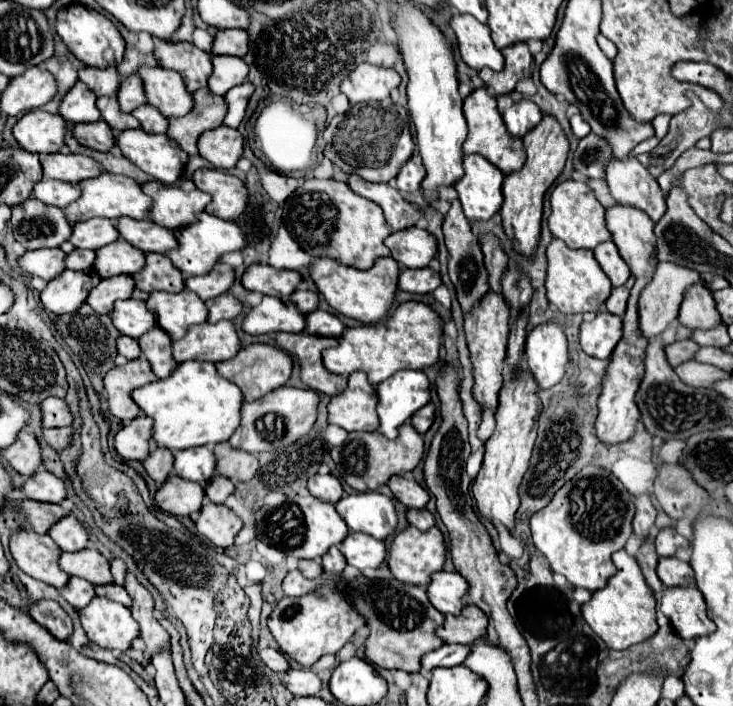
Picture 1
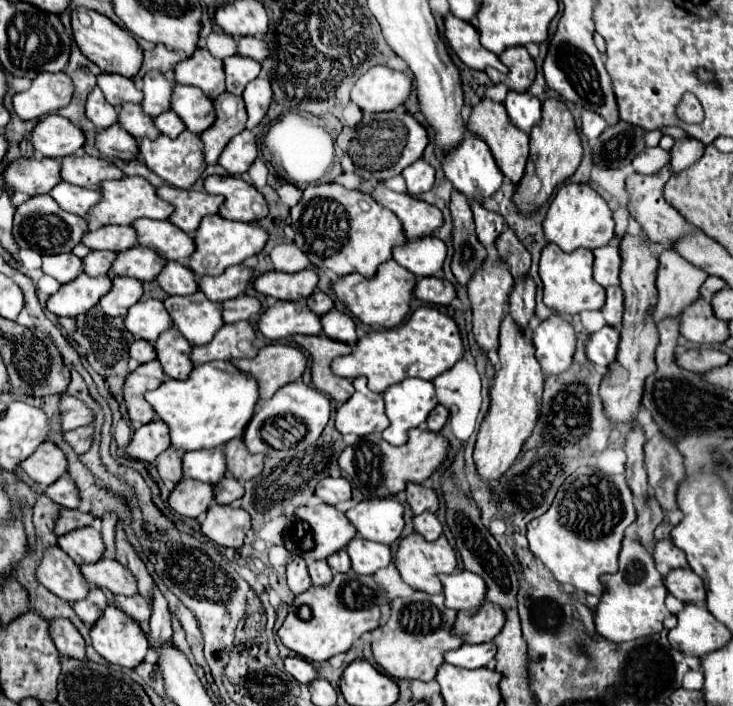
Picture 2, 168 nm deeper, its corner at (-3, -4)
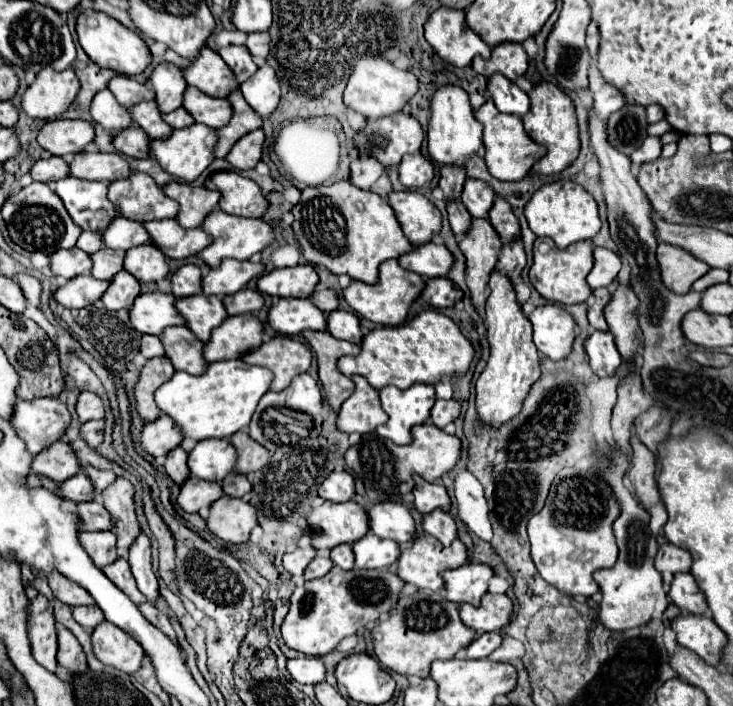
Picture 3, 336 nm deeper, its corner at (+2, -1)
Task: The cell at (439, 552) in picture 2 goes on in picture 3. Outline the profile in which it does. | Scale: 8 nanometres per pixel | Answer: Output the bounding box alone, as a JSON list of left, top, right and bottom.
[397,534,467,590]

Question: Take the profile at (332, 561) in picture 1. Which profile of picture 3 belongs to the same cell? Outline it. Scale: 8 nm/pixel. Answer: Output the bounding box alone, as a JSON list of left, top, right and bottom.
[331,544,355,570]

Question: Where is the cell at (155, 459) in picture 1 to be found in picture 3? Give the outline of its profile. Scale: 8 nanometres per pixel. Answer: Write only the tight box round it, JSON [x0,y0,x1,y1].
[163,448,189,484]

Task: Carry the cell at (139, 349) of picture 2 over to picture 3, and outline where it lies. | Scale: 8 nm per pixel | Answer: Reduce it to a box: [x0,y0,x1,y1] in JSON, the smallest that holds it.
[139,334,165,358]

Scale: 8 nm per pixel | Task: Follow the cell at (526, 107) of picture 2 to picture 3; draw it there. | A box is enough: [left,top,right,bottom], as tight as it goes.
[489,76,531,116]

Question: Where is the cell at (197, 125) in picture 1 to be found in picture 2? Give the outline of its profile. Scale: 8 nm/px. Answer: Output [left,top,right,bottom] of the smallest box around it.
[200,93,246,165]

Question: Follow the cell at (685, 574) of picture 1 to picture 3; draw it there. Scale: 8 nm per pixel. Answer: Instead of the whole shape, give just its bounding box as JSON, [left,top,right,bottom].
[669,572,707,614]

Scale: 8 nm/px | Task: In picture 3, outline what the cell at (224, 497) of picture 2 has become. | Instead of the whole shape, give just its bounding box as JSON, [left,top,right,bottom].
[223,472,251,498]

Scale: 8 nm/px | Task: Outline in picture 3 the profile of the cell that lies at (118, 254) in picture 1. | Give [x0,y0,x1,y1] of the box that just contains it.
[125,244,169,282]

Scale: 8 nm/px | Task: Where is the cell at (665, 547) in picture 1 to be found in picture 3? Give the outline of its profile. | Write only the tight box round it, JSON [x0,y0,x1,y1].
[655,544,691,574]

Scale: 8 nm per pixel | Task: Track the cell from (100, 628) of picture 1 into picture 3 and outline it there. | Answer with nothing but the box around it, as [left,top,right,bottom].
[91,620,145,674]

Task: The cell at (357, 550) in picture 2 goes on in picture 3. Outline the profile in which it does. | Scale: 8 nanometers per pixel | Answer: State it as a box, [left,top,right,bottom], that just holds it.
[353,532,399,568]

